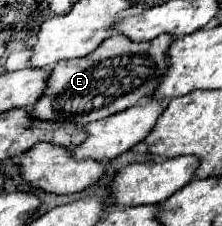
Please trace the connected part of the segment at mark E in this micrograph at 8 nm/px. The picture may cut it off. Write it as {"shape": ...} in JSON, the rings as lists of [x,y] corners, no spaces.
{"shape":[[[112,34],[92,54],[58,62],[50,74],[48,90],[32,108],[32,116],[90,124],[144,102],[144,96],[152,96],[160,78],[168,72],[168,46],[172,40],[172,34],[160,34],[150,42],[132,42],[124,34]]]}

